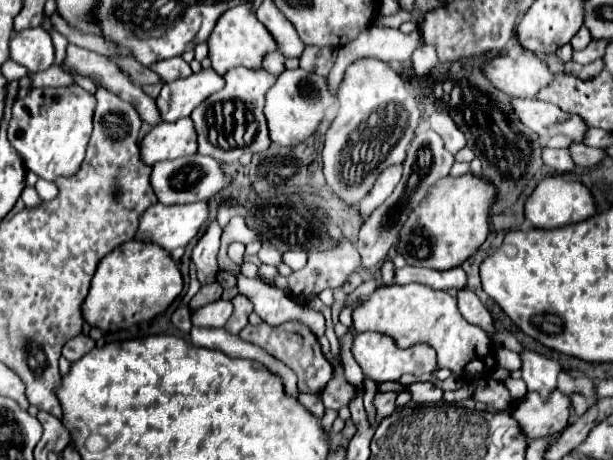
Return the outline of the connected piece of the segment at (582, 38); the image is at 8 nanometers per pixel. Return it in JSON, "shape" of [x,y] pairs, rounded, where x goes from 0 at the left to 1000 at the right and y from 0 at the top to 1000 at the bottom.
{"shape":[[[948,57],[948,65],[931,87],[931,100],[935,100],[935,109],[951,109],[961,91],[964,91],[964,74],[961,74],[961,65],[954,57]]]}

